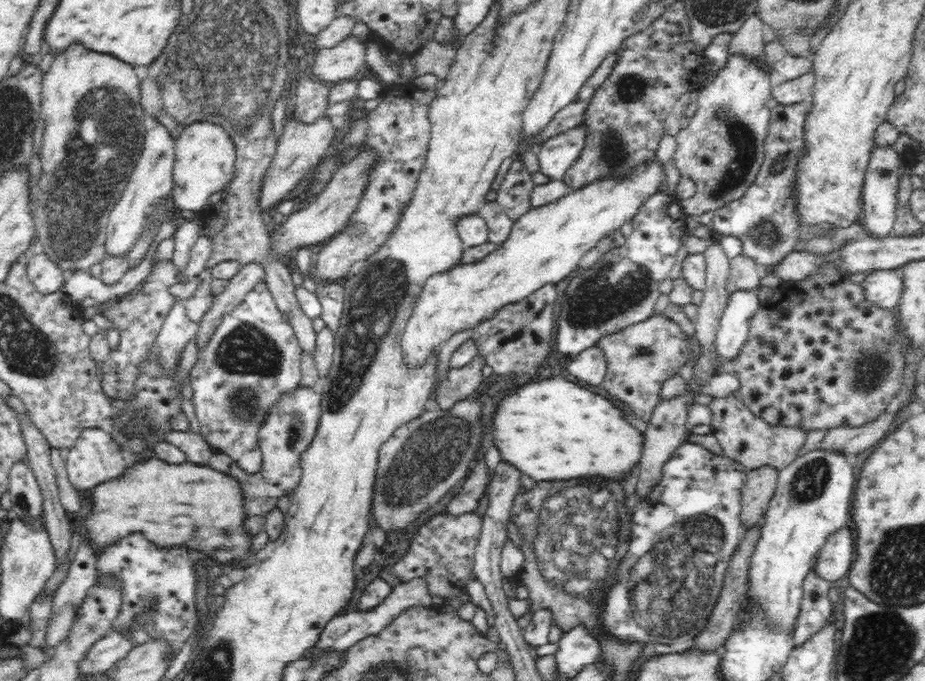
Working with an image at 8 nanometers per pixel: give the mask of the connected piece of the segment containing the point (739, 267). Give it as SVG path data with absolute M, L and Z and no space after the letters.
M742 254L733 258L730 261L727 293L732 296L734 292L756 291L762 274L761 267L751 257Z

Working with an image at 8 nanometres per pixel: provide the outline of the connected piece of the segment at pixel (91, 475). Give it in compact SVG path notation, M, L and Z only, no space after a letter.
M100 427L86 428L80 433L68 452L65 465L70 483L80 493L93 491L99 484L117 479L128 468L122 449L114 442L114 437Z

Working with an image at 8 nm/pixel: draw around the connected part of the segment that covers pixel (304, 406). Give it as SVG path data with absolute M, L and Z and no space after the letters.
M298 386L296 390L277 399L276 406L269 411L265 422L258 428L258 446L263 458L258 473L244 472L227 454L214 452L210 457L210 468L234 477L241 485L245 498L245 529L249 530L251 536L256 537L264 530L266 516L277 509L279 498L294 496L302 476L302 452L310 446L318 430L322 414L321 398L322 395L314 392L312 386Z

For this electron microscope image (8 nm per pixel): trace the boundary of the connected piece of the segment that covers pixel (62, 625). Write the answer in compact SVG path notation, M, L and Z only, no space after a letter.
M80 543L64 582L54 594L53 616L46 631L44 652L50 653L71 629L76 620L74 608L80 606L78 602L83 602L98 581L97 558L90 543Z

